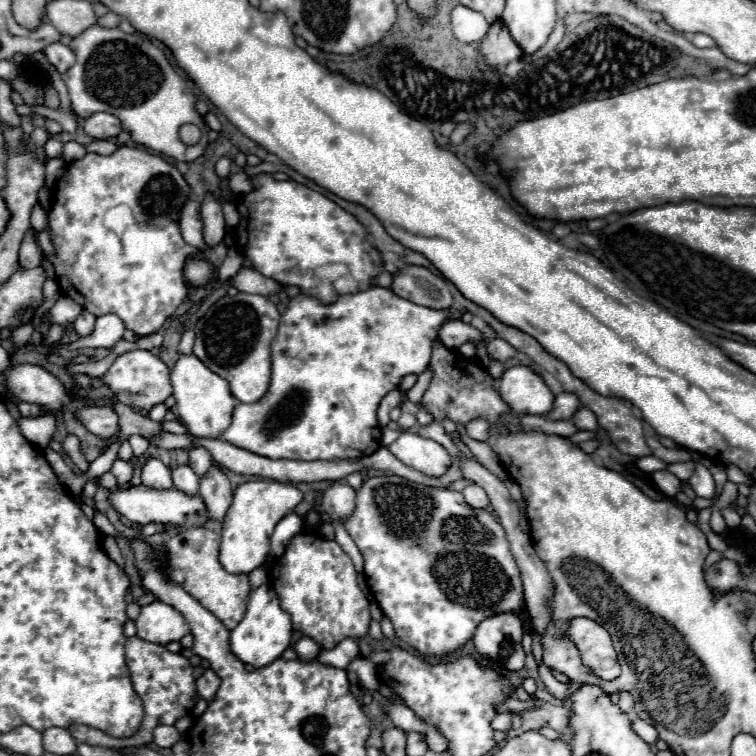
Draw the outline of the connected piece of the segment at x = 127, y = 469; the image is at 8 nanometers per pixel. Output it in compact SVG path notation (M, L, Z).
M116 460L116 462L112 464L110 472L118 478L118 486L124 486L124 484L130 482L130 478L132 478L132 464L130 464L130 462L120 462L120 460Z

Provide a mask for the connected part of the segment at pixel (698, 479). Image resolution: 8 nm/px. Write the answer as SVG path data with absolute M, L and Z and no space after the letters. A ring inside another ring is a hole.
M700 462L696 464L696 470L694 470L692 478L688 480L688 484L692 486L692 490L696 492L696 496L700 496L700 498L712 498L716 494L714 478L712 478L710 470L706 466L702 466Z

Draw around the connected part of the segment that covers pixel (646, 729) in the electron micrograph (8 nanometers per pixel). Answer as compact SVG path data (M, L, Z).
M636 718L632 726L634 726L634 732L636 732L644 742L648 742L648 744L656 744L656 740L658 740L658 732L656 732L656 728L654 728L652 724L648 724L648 722Z

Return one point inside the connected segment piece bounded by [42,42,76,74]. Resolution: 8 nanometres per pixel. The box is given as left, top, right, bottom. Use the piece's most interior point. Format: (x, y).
(61, 57)

